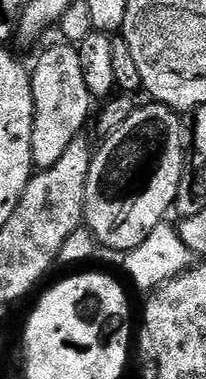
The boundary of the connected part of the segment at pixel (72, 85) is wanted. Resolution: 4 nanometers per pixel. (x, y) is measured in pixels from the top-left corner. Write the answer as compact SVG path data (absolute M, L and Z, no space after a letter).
M59 41L53 47L48 47L40 55L36 68L31 68L32 92L34 93L34 133L30 137L30 149L32 150L33 168L45 171L50 165L62 158L62 153L70 146L70 141L81 138L84 126L89 126L90 116L93 114L94 100L90 89L86 89L86 80L82 78L82 61L80 52L75 46L67 42Z

